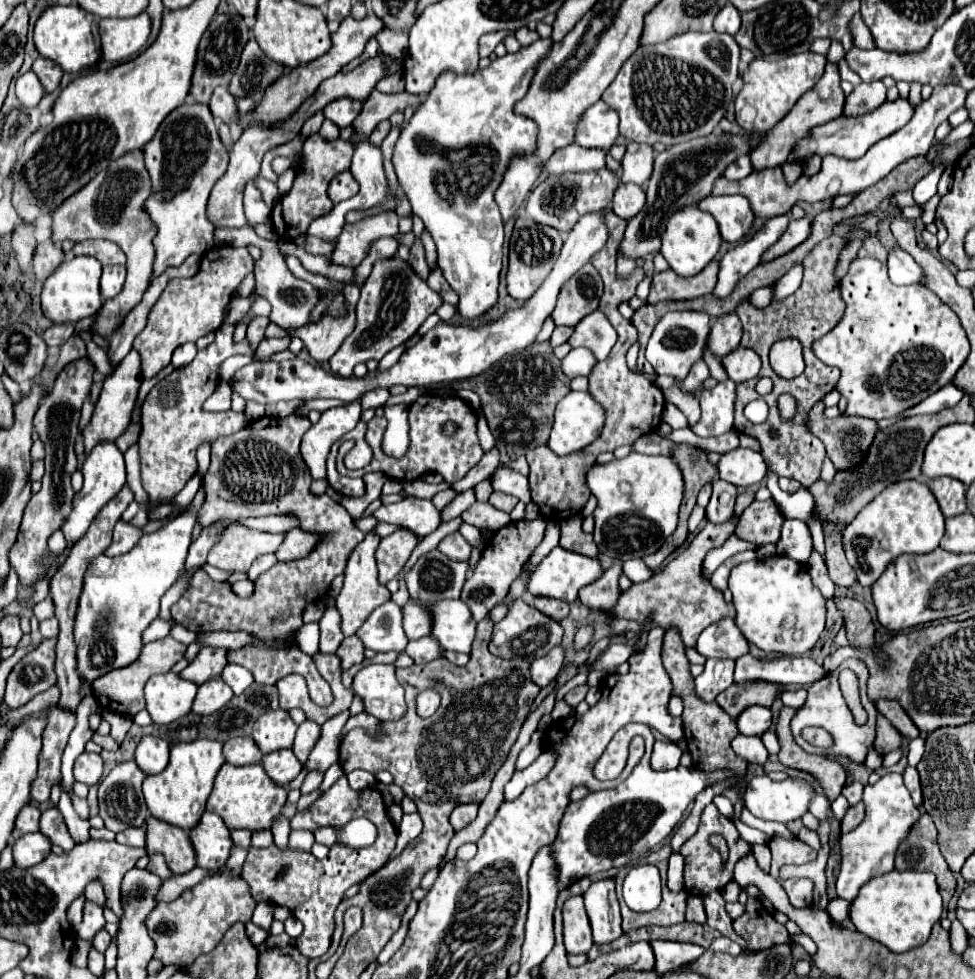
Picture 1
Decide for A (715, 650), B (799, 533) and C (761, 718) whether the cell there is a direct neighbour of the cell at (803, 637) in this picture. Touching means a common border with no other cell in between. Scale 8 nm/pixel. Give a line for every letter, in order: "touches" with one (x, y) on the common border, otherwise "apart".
A: touches (741, 631)
B: touches (791, 558)
C: apart

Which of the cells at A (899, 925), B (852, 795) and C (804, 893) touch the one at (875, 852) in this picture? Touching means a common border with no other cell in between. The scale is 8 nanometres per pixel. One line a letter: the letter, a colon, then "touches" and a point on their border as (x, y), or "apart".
A: touches (870, 880)
B: touches (863, 793)
C: apart

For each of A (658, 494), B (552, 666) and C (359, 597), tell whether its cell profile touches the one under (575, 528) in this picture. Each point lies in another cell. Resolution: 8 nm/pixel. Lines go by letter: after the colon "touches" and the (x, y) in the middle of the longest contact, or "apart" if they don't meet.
A: touches (595, 543)
B: apart
C: apart

